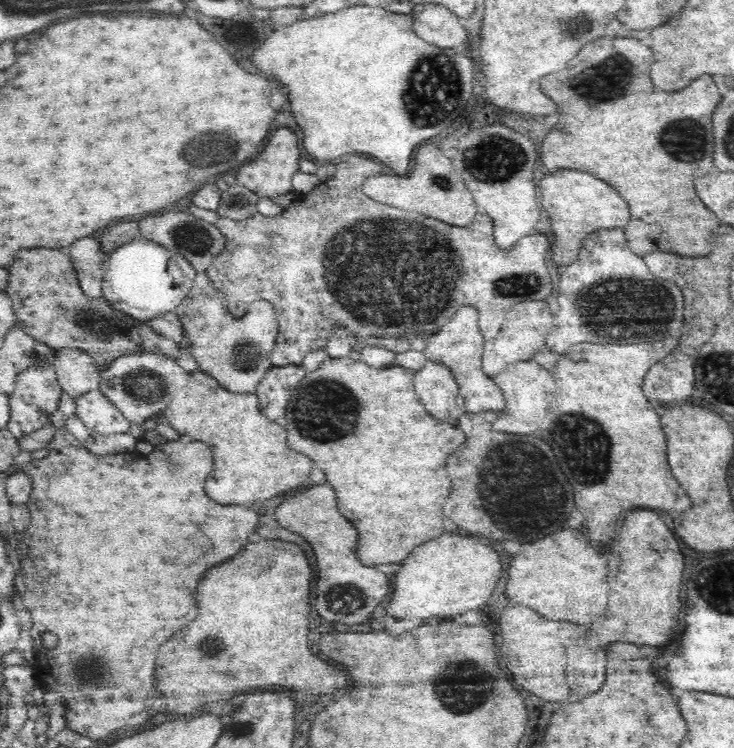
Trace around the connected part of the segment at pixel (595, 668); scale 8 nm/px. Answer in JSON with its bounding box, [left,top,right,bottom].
[566,510,684,702]

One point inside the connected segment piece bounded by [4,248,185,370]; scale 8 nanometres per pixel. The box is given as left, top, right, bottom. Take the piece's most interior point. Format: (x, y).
(50, 306)

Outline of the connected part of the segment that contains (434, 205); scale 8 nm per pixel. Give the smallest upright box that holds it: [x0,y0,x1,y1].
[363,143,478,227]

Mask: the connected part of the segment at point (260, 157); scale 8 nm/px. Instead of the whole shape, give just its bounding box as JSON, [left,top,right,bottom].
[234,128,300,198]

